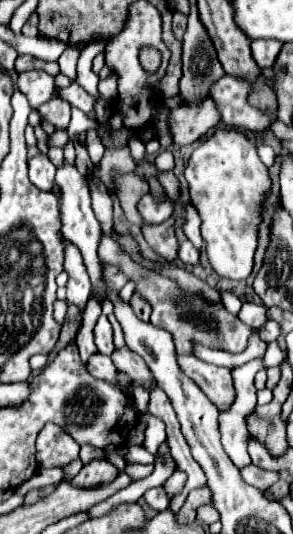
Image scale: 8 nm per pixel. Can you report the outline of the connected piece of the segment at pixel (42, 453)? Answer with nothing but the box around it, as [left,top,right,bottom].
[36,425,78,467]

